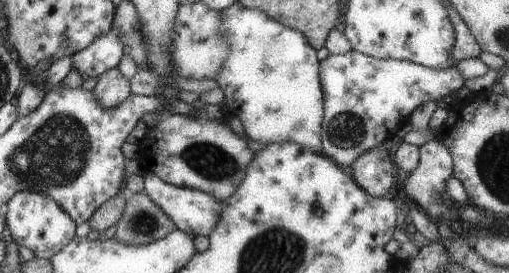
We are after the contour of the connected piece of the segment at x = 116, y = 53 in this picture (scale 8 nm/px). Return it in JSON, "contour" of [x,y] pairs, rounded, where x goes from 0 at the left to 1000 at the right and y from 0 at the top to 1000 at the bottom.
{"contour":[[[216,95],[208,121],[185,143],[173,172],[138,205],[141,253],[149,253],[161,289],[189,286],[206,260],[228,245],[240,209],[240,150],[228,99]]]}

